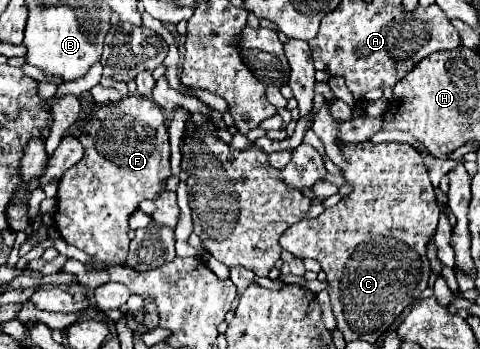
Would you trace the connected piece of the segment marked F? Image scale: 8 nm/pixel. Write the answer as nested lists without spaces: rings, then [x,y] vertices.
[[[125,96],[115,104],[101,104],[95,106],[91,118],[87,120],[79,142],[83,144],[85,156],[65,170],[59,190],[57,190],[57,204],[53,212],[53,222],[61,238],[91,258],[105,264],[105,268],[113,268],[125,262],[129,250],[129,218],[133,210],[139,208],[139,202],[147,198],[157,198],[161,194],[165,180],[171,176],[169,170],[169,134],[165,128],[165,114],[161,108],[143,96]]]

